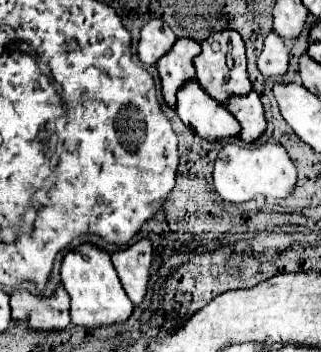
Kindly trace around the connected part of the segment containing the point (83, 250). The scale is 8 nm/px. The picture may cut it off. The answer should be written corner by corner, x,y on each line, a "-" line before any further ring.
81,245
69,251
61,265
61,283
71,297
71,321
77,327
107,327
113,323
127,321
133,313
133,303
129,301
129,297
125,297
121,281
117,281
111,257
103,249
97,249
93,245

